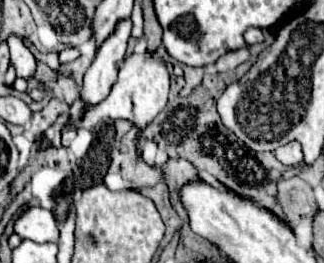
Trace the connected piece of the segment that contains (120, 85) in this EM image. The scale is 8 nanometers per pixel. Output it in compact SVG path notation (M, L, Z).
M143 53L143 55L131 55L125 59L123 67L119 69L117 81L111 87L111 93L97 105L89 107L85 105L85 109L81 113L71 113L71 117L67 119L67 123L63 125L61 131L73 129L93 129L101 119L125 119L131 121L137 127L137 155L141 155L141 135L145 131L145 127L163 111L163 107L167 105L167 93L169 93L169 73L167 69L161 65L157 55L151 53Z

